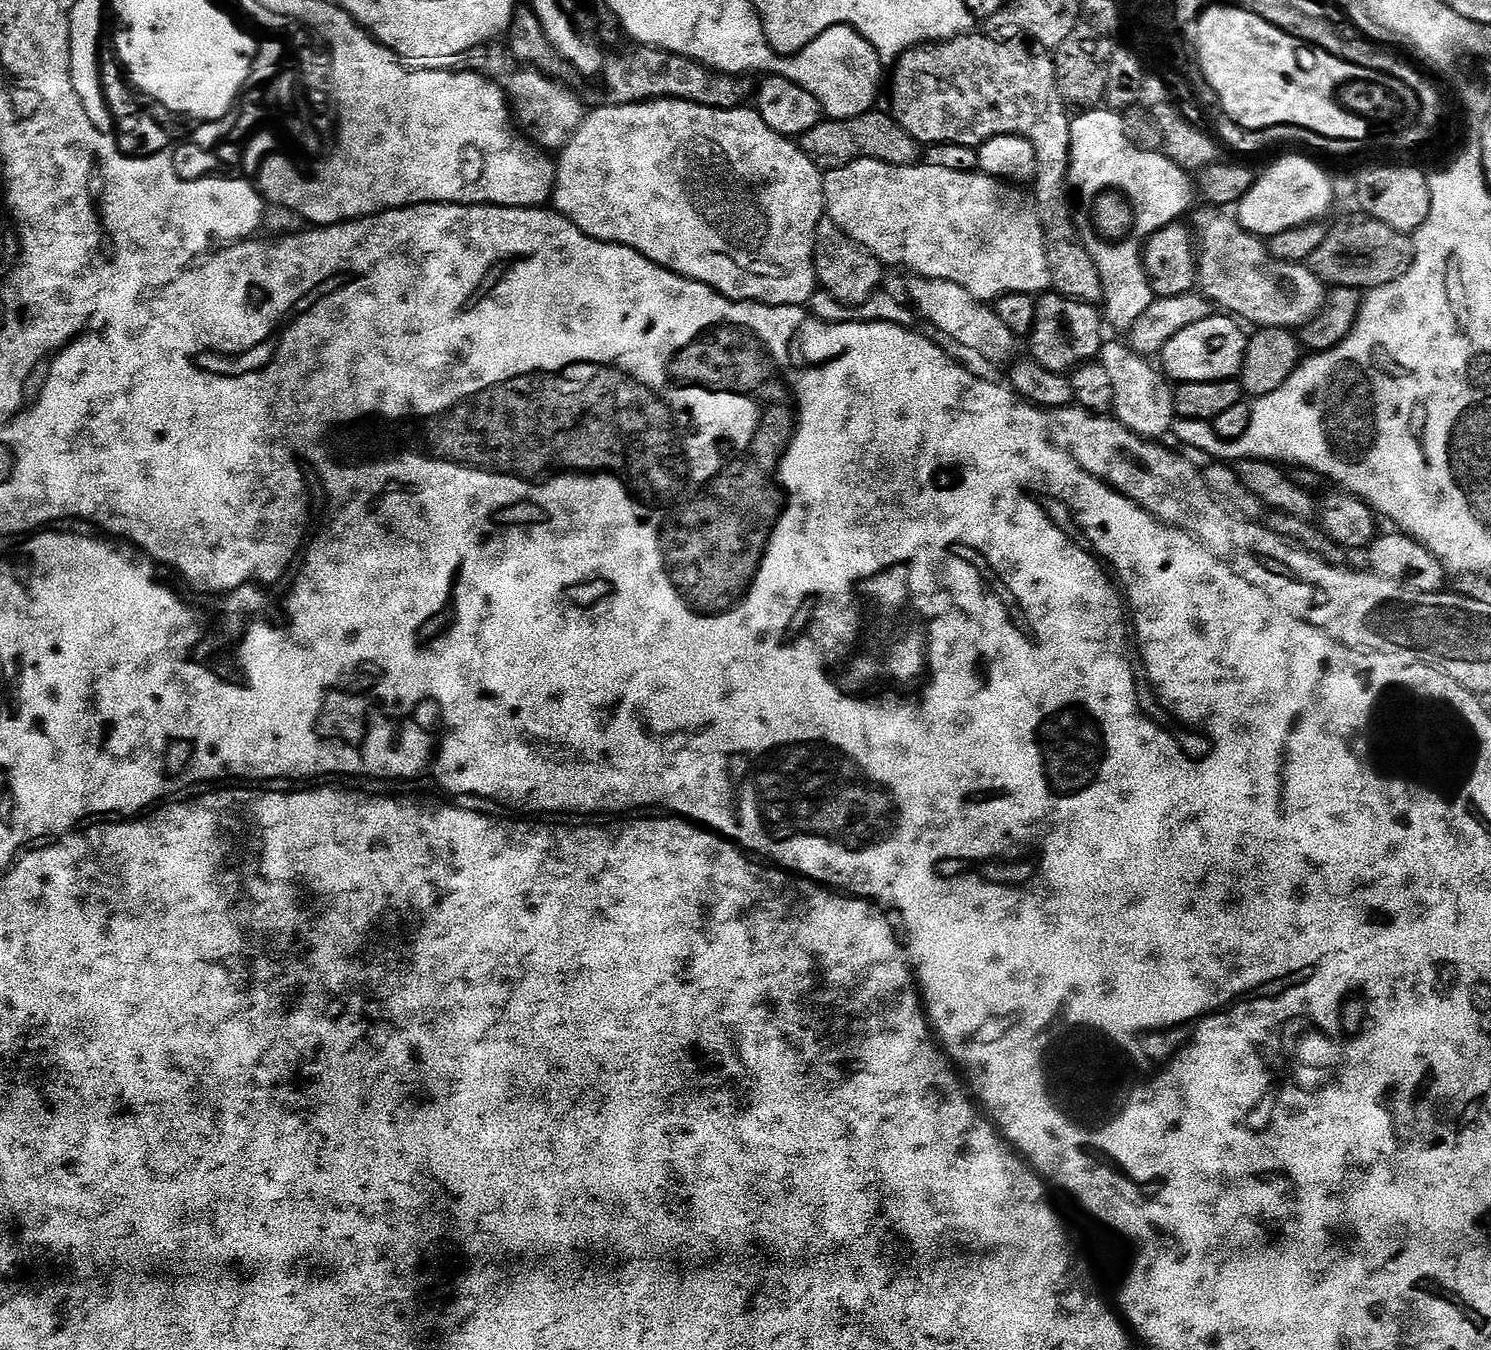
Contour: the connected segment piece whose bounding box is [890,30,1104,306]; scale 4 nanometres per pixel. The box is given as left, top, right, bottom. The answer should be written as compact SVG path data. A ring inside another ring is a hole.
M979 30L907 48L893 67L890 115L921 146L961 144L979 149L996 136L1026 137L1036 151L1034 203L1044 231L1052 288L1066 300L1096 306L1104 299L1104 287L1078 239L1070 203L1070 108L1058 90L1055 59L1047 51L1035 51L1016 40L983 36Z

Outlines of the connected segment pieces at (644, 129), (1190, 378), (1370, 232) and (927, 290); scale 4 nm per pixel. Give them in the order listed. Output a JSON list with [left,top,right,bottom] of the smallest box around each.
[[551,98,825,306],[1162,315,1248,384],[1306,218,1414,290],[908,278,1016,364]]

